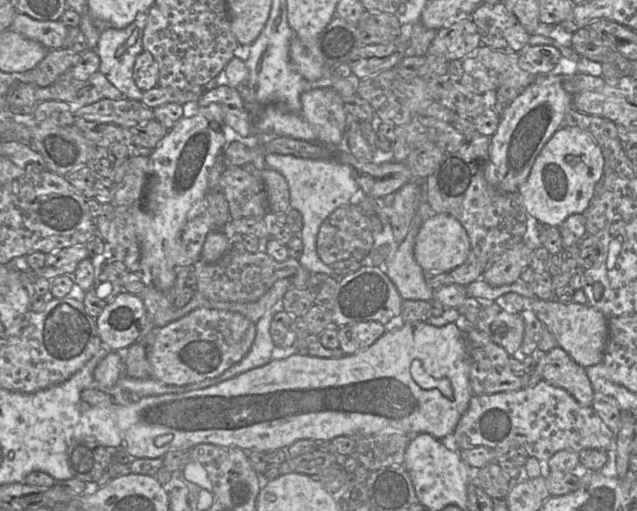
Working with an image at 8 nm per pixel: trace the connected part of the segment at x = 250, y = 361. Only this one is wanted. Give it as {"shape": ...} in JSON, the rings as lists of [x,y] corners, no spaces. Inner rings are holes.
{"shape":[[[277,304],[259,319],[256,323],[254,341],[248,352],[239,362],[232,365],[220,376],[197,383],[199,388],[218,384],[269,363],[272,360],[271,352],[275,347],[270,335],[270,325],[276,312],[281,309],[283,309],[282,304]]]}

